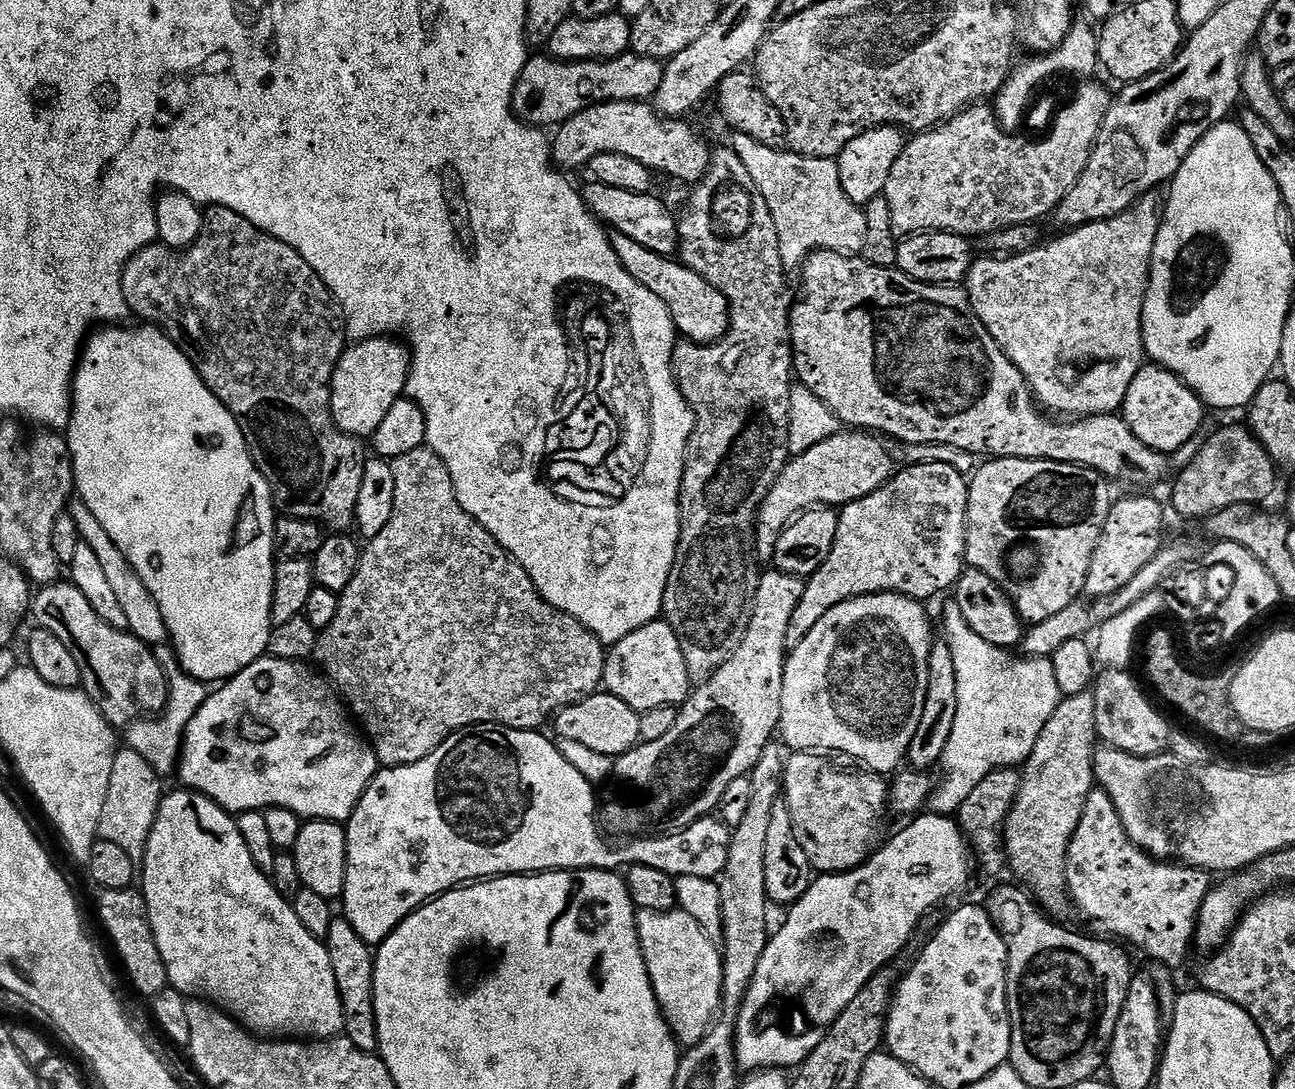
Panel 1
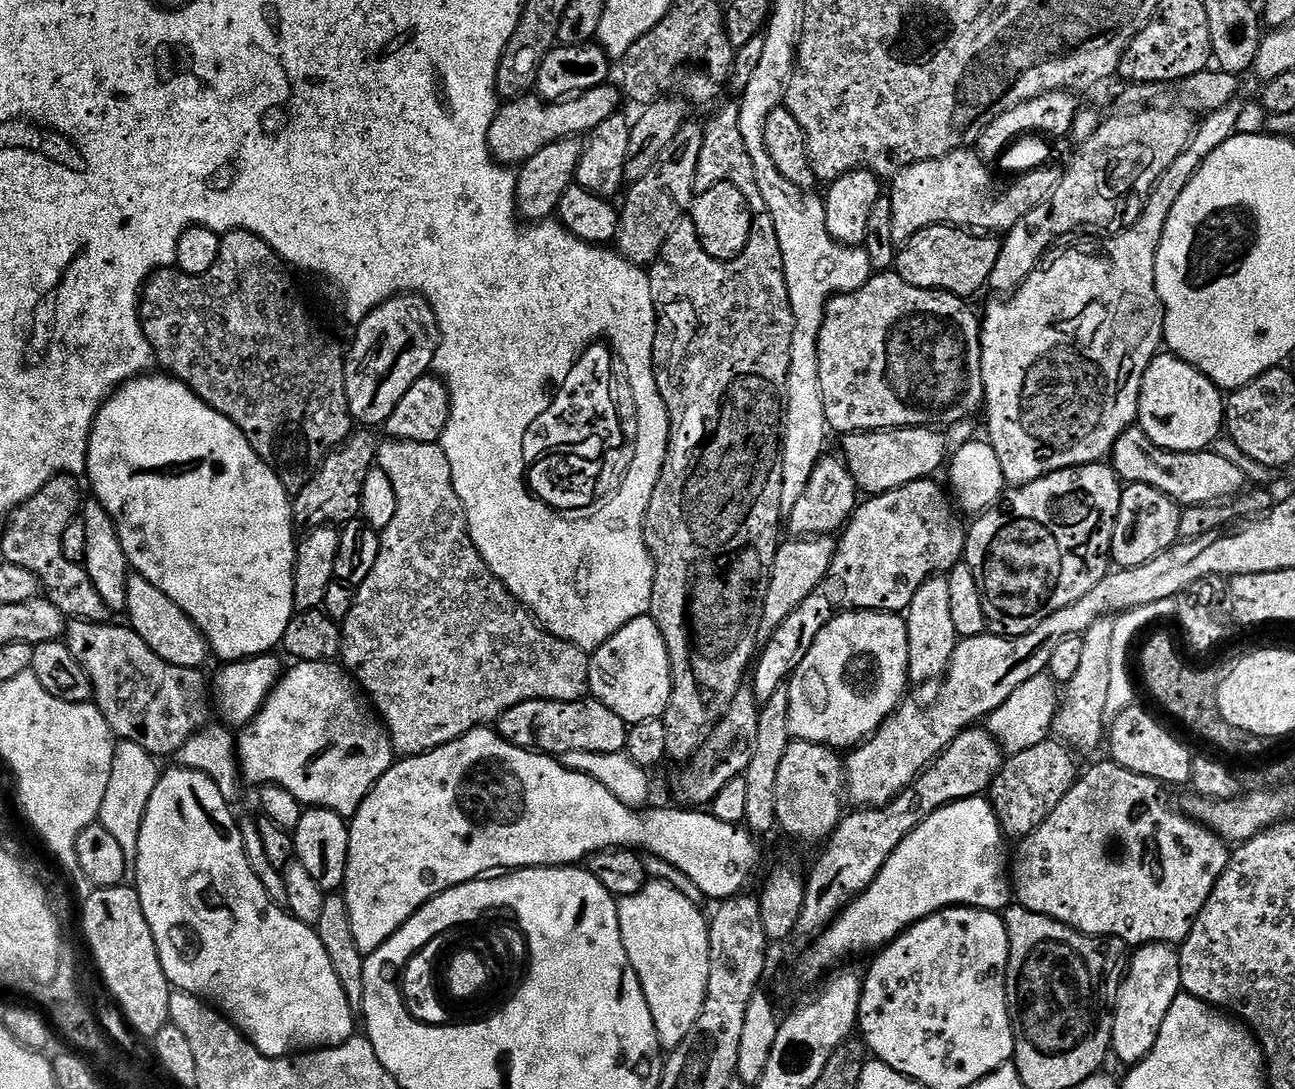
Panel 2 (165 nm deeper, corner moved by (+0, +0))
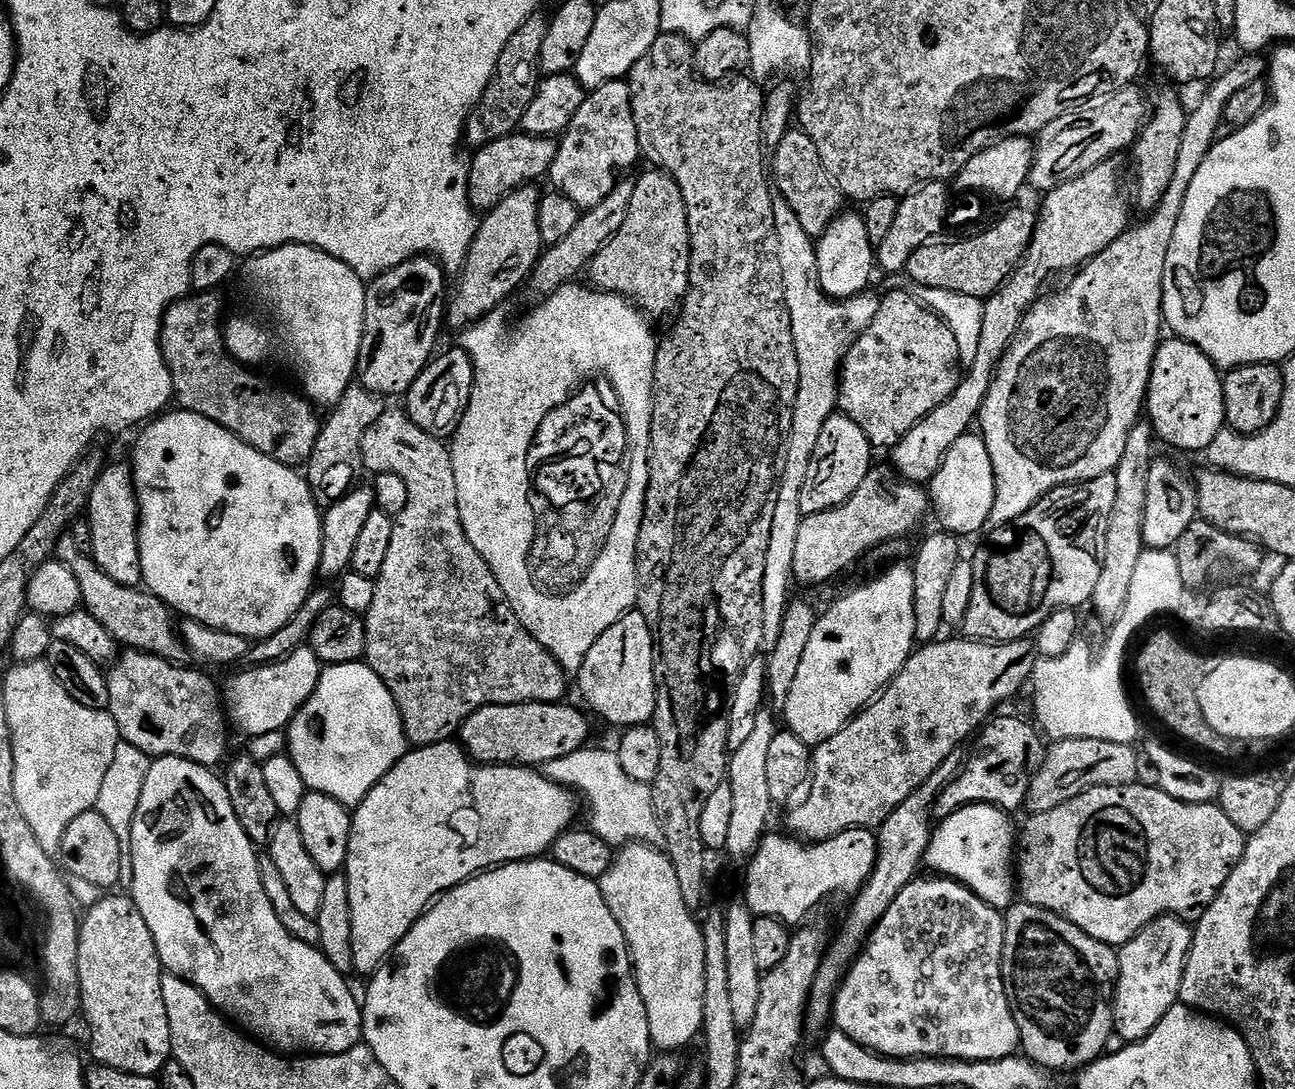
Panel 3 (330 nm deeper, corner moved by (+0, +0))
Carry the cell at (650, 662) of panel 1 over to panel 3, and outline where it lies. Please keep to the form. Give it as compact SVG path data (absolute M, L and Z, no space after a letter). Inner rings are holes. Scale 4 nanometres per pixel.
M638 610L628 612L586 654L582 670L578 674L580 692L584 700L608 724L617 724L620 730L633 728L639 724L648 724L656 714L656 645L652 642L652 631L646 618Z

